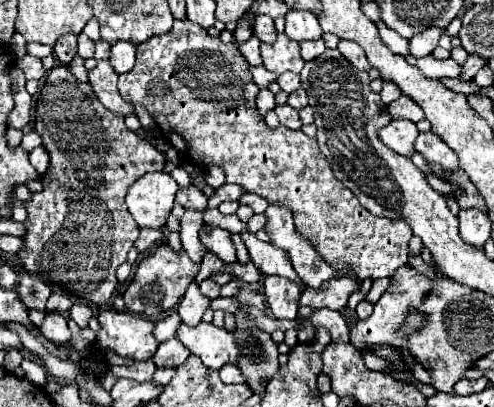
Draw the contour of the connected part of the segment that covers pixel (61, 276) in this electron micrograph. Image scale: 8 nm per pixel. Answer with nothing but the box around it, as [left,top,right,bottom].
[18,66,166,304]

